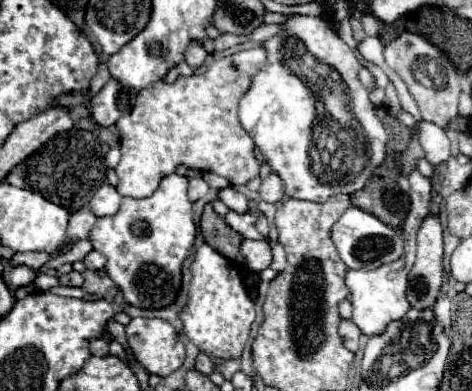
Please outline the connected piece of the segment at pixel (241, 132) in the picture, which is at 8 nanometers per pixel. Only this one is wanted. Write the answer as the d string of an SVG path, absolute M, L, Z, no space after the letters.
M260 46L242 50L218 58L216 62L212 62L212 66L208 66L204 74L178 76L174 84L154 82L152 86L140 90L132 114L116 122L116 128L120 132L120 150L122 150L122 158L116 166L118 174L116 190L122 196L132 196L132 198L152 196L162 178L172 174L178 166L186 166L200 172L214 172L218 176L224 176L232 186L248 184L252 178L256 178L260 162L254 156L254 140L238 122L238 100L242 98L244 90L248 90L252 74L256 74L256 70L264 66L264 58L266 52Z

